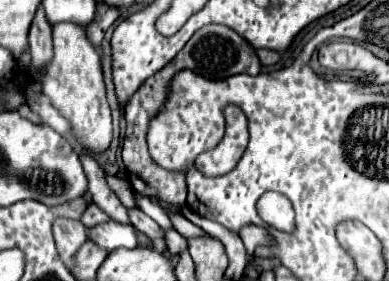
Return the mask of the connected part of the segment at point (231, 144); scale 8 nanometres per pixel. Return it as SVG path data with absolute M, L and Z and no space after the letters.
M227 106L225 120L223 144L217 146L217 150L203 152L201 158L195 160L195 167L206 176L215 177L231 172L247 148L249 142L247 116L237 106Z

